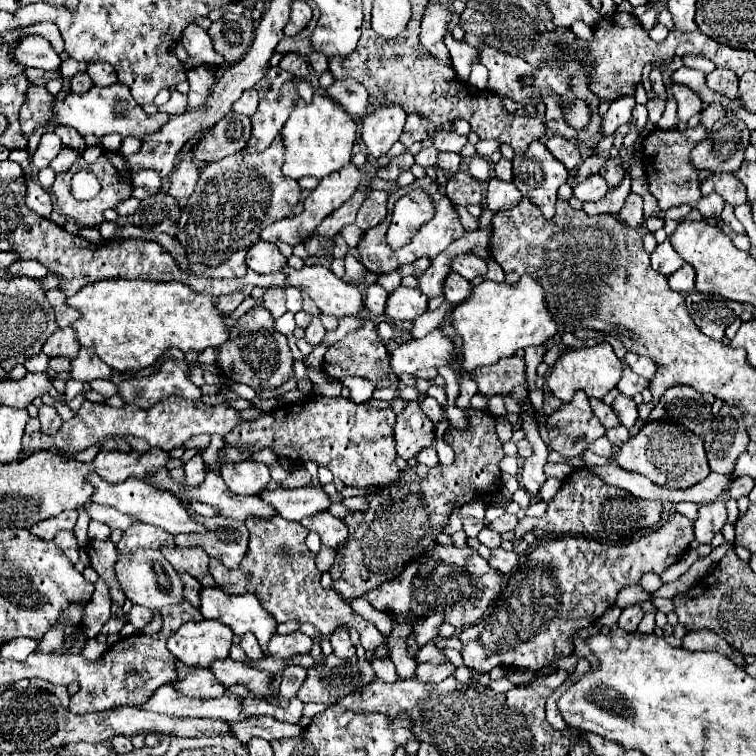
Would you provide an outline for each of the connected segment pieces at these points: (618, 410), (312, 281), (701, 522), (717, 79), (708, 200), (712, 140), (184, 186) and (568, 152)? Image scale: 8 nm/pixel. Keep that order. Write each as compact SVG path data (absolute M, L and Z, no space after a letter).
M619 394L619 396L615 398L615 402L611 404L611 408L615 410L615 414L619 416L619 422L621 422L625 428L631 428L631 426L637 422L637 404L635 404L633 398Z
M289 266L283 268L285 282L281 288L297 288L305 290L307 296L321 308L323 314L331 316L359 316L363 308L363 294L359 286L347 284L337 278L329 268L323 266L303 266L301 270L293 270Z
M723 500L701 504L699 518L695 522L695 540L699 544L711 544L713 536L723 528L725 520L727 520L727 512Z
M715 70L707 76L707 86L719 94L723 94L725 98L737 98L737 92L739 92L739 86L737 86L739 78L729 72L729 70Z
M709 194L709 196L703 196L697 206L693 206L695 210L699 210L703 214L703 218L713 218L713 220L719 220L721 216L721 210L723 210L723 198L719 194Z
M719 120L707 138L693 148L693 166L709 172L737 172L749 144L749 134L751 130L741 120Z
M185 156L175 168L175 172L169 176L169 190L167 190L177 200L179 208L185 208L189 196L195 190L197 178L199 178L199 168L195 166L191 156Z
M553 136L553 138L547 140L547 148L549 148L549 152L551 152L559 162L563 162L563 166L565 166L567 170L577 168L581 156L579 156L577 144L573 144L571 140L565 140L565 138L561 138L561 136Z

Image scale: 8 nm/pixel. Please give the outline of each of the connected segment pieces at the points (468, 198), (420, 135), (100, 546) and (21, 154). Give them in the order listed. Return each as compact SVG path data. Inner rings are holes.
M457 172L457 176L447 182L445 190L447 190L447 198L455 206L479 204L483 200L483 186L467 172Z
M407 114L407 122L405 122L405 130L401 134L401 142L405 148L409 148L415 142L423 142L427 138L427 130L429 130L429 120L419 116L419 114Z
M91 540L91 544L87 546L87 552L89 552L91 568L109 584L111 600L117 606L123 606L125 594L123 594L123 590L121 590L121 586L115 578L115 572L113 572L113 566L119 558L119 552L117 552L115 544L111 540Z
M14 149L10 151L8 159L20 164L21 167L23 168L24 174L29 176L29 178L33 176L33 172L31 172L30 163L29 163L29 153L27 150Z

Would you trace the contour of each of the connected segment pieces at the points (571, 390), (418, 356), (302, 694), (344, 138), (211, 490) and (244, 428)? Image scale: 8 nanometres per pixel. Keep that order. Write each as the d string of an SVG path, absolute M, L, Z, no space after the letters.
M601 342L591 348L579 348L579 350L565 352L551 368L547 376L547 386L551 394L555 394L563 402L569 402L577 390L583 390L589 398L603 398L609 390L617 386L617 382L621 380L621 374L623 374L621 360L615 356L613 348L607 342Z
M441 330L427 334L421 340L409 340L391 354L391 370L395 374L413 374L421 368L441 368L457 360L455 344Z
M331 654L323 666L313 666L307 670L307 680L303 682L297 698L301 702L335 704L345 694L357 692L373 680L373 666L365 658L353 656L343 660Z
M313 94L311 102L297 100L297 106L293 108L293 114L287 118L285 126L281 128L281 138L285 144L285 156L283 156L283 174L299 180L303 176L313 178L325 178L343 166L351 162L351 148L355 144L355 130L357 124L353 118L337 106L329 96Z
M181 468L171 470L171 476L173 476L173 480L177 480L183 486L183 490L189 498L213 506L221 516L229 516L229 518L235 518L241 522L245 522L249 516L255 516L255 518L277 516L277 514L273 514L273 506L269 506L259 494L257 496L235 496L235 494L231 494L231 490L225 486L223 478L215 472L209 472L205 476L203 484L199 484L197 488L185 486Z
M309 396L291 406L279 406L255 420L243 420L225 436L227 462L247 460L251 452L269 448L277 456L285 456L295 464L313 460L327 466L335 478L347 486L367 488L397 482L401 470L395 464L397 452L393 442L395 412L391 408L373 408L369 404L353 404L347 398Z

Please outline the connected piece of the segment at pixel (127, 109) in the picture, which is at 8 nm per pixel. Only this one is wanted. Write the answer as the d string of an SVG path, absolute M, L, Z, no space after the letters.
M115 82L113 86L93 86L89 92L85 94L73 94L67 92L65 98L55 98L53 100L53 114L49 118L51 124L59 124L59 126L71 126L75 128L81 136L93 134L97 138L117 132L121 136L135 136L135 138L143 138L147 134L157 132L165 122L169 120L169 114L145 114L141 110L141 106L133 100L129 88L125 84Z

